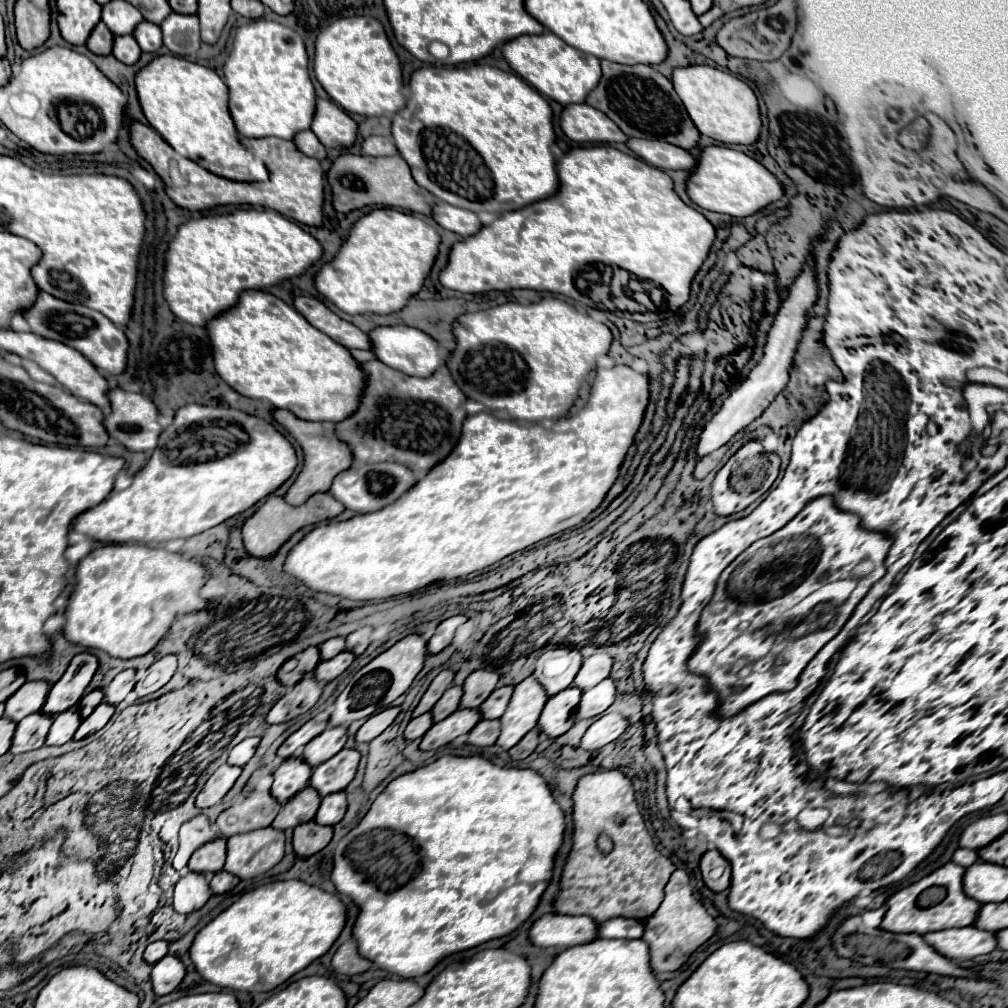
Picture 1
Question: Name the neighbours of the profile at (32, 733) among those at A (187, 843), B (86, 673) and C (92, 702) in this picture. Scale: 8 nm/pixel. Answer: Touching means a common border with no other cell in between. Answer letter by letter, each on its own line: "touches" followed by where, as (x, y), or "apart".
A: apart
B: touches (46, 714)
C: apart

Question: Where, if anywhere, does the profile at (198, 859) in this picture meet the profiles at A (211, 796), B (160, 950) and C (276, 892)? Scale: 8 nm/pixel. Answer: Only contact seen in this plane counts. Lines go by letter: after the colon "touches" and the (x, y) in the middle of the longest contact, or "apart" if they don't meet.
A: apart
B: apart
C: apart

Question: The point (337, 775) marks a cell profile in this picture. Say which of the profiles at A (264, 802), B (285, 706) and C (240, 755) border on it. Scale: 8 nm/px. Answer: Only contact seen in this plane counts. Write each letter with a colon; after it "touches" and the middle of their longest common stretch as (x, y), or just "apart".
A: apart
B: apart
C: apart

